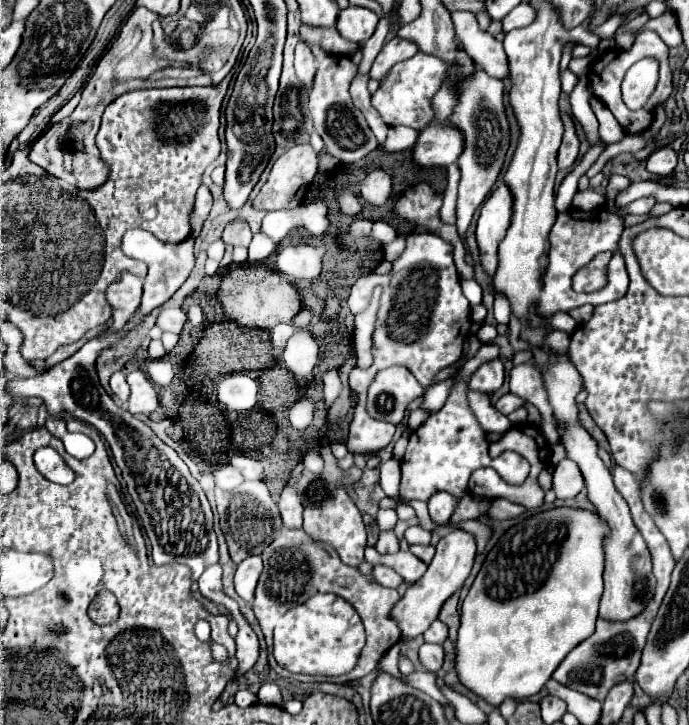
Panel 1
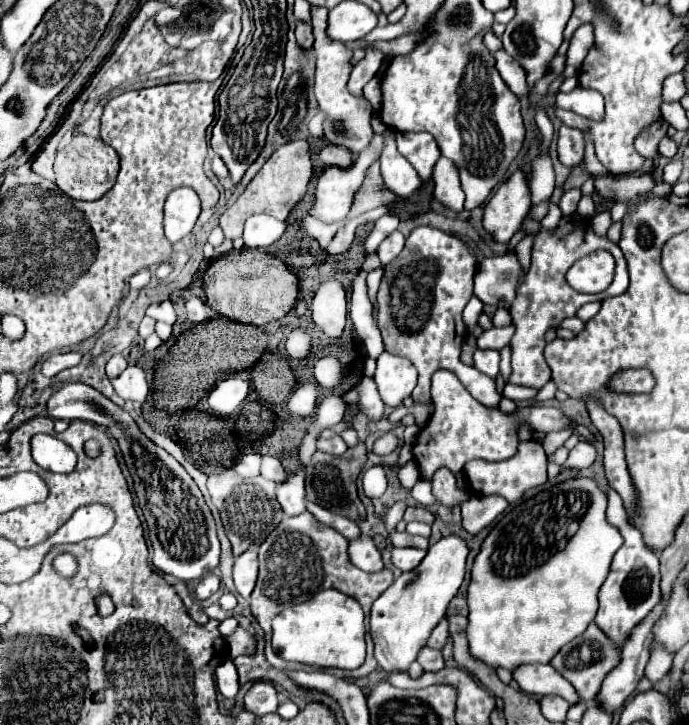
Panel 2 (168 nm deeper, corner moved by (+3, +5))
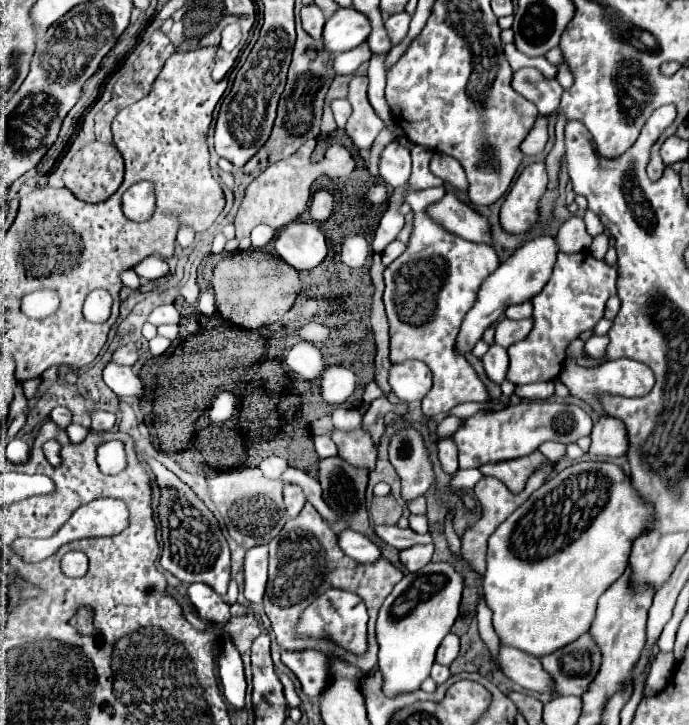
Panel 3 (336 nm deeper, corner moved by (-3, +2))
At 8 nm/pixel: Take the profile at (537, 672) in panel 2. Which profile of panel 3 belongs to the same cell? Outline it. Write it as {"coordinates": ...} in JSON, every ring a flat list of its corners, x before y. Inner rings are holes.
{"coordinates":[[500,644,496,666,516,684,520,684,526,690,540,692,540,694,552,694,550,690,550,678,548,672,542,668,540,660,532,654,526,654,522,650,516,650,512,646]]}

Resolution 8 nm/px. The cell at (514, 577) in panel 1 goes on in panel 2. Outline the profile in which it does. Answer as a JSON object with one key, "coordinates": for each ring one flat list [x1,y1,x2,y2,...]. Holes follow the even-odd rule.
{"coordinates":[[572,479,572,481,564,481,560,485,554,485,550,489,540,491,538,495,514,505,498,523,496,527,488,533,488,537,482,543,480,553,474,559,474,573,472,573,472,581,468,587,468,629,466,629,466,637,468,637,468,647,470,647,470,655,478,661,482,661,484,665,496,669,508,669,508,671,516,671,520,665,534,665,534,663,550,663,550,659,572,639,576,639,578,635,582,635,586,631,586,627,594,621,596,609,598,609,598,591,608,575,610,569,610,561,612,555,620,549,622,545,622,535,616,527,612,527,606,521,606,495,604,491,592,481,592,479]]}

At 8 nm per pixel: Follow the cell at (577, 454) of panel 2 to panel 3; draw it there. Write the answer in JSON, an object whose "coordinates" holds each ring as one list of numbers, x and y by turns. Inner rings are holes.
{"coordinates":[[602,414,592,430,590,454,616,458,626,454,626,450,628,450,628,432,624,422,616,416]]}

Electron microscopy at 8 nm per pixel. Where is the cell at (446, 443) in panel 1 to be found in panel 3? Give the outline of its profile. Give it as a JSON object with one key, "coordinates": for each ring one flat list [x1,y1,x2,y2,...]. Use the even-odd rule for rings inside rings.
{"coordinates":[[524,400,516,406,506,406,498,412,474,414,454,434,454,442,460,452,460,468,480,468,482,464,488,464,488,462,528,456,534,450,538,450,540,444,544,444,548,440,572,444,578,438,588,436,590,432,592,432,592,418,580,406]]}

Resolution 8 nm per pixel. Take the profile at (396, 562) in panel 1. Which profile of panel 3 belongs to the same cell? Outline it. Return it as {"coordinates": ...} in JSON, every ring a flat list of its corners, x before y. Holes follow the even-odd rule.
{"coordinates":[[432,544,412,546,406,550,400,550,400,562,408,568,408,572,418,572,420,568,424,568,430,562,432,552,434,552]]}

